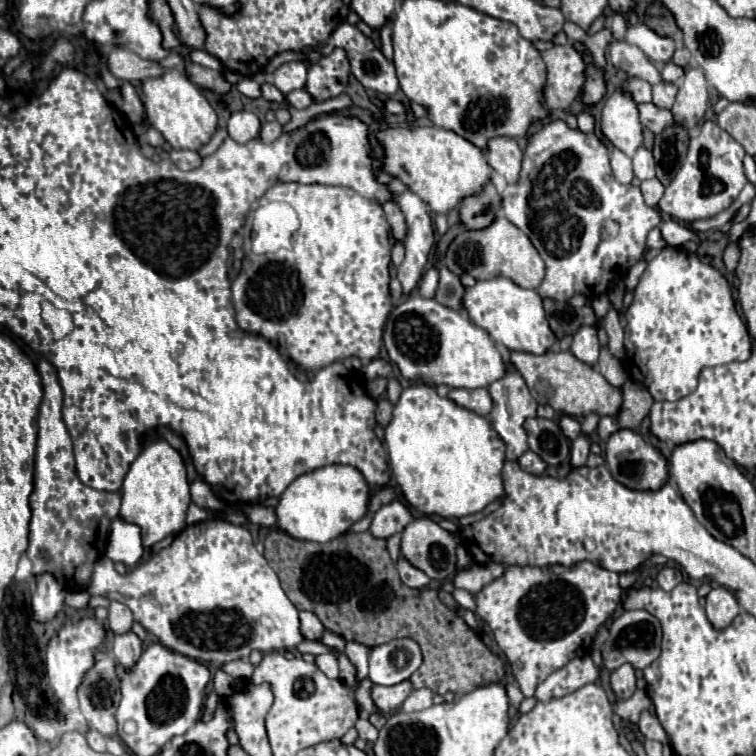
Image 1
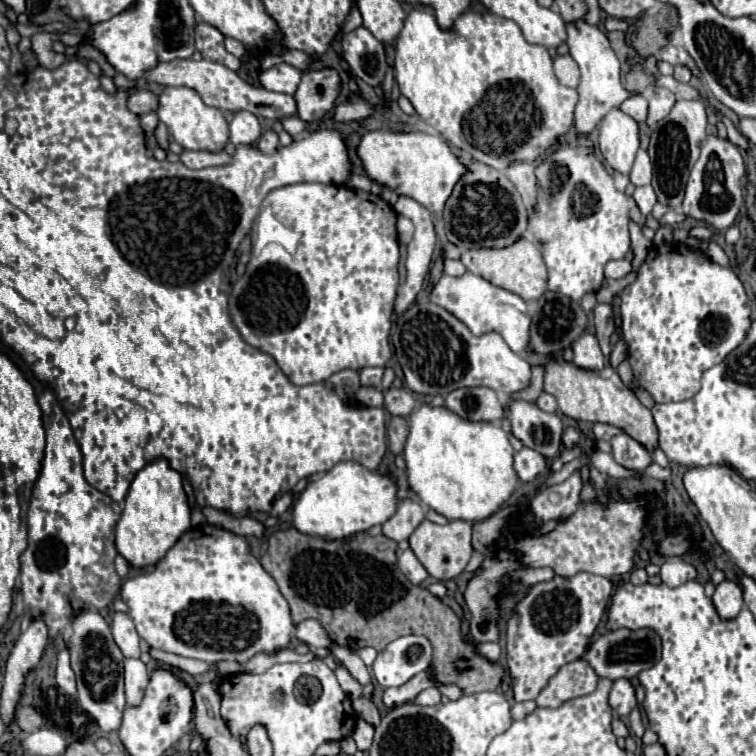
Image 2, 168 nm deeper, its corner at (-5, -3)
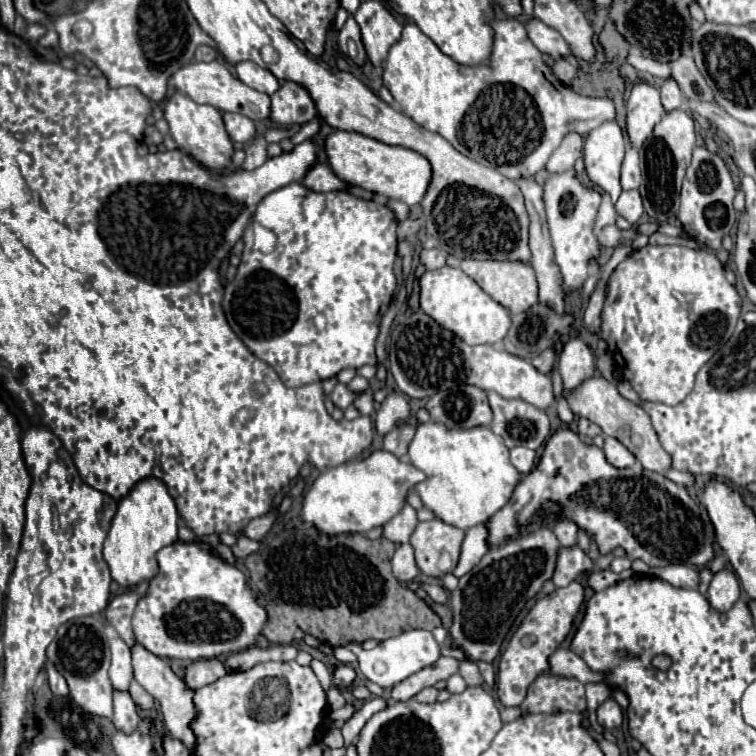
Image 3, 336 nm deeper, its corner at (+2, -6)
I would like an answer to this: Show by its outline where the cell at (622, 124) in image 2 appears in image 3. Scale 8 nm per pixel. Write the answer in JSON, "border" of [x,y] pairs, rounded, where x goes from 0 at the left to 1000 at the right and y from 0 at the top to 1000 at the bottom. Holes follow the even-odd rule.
{"border":[[[802,160],[799,165],[783,171],[772,187],[775,229],[796,253],[807,255],[810,269],[815,269],[823,255],[820,221],[825,200],[825,176],[815,160]]]}

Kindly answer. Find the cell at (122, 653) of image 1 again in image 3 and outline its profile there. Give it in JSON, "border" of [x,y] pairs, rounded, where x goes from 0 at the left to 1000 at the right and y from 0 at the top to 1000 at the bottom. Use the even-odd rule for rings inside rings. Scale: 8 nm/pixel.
{"border":[[[151,914],[151,948],[148,956],[164,970],[175,970],[183,962],[183,935],[169,914]]]}

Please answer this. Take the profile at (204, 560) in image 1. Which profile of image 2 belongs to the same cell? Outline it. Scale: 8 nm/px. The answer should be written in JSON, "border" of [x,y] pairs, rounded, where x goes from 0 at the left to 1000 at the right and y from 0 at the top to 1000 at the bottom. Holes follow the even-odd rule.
{"border":[[[269,693],[245,704],[200,759],[168,765],[157,788],[171,802],[171,815],[179,823],[181,839],[197,854],[276,878],[292,873],[313,873],[316,878],[324,878],[343,862],[361,865],[382,854],[390,831],[385,825],[380,794],[343,741],[332,735],[327,714],[282,693]]]}

